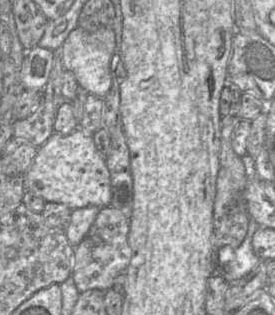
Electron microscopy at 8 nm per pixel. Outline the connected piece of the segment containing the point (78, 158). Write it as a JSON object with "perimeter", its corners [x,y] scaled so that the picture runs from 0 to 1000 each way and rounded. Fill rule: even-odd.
{"perimeter":[[[291,403],[247,429],[196,419],[138,470],[135,492],[87,559],[91,600],[167,641],[222,644],[258,667],[342,651],[385,657],[407,632],[400,546],[385,498],[349,470],[338,425]]]}

